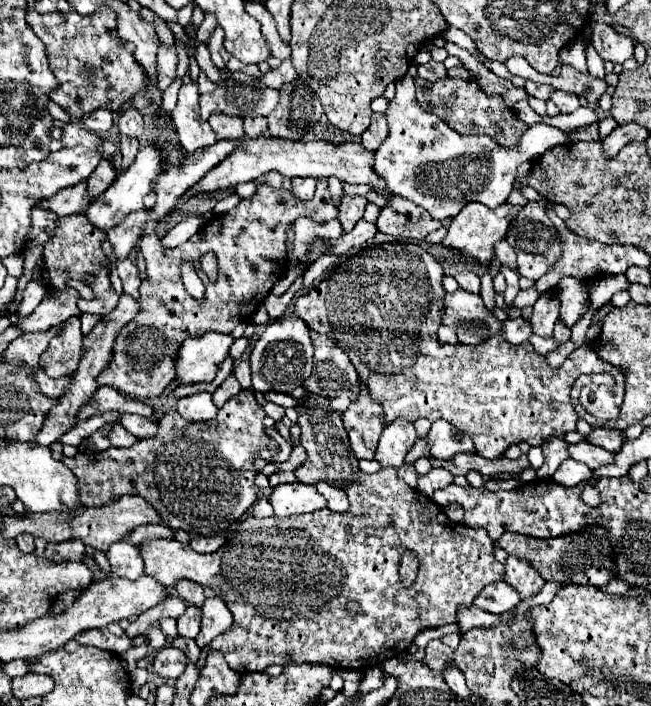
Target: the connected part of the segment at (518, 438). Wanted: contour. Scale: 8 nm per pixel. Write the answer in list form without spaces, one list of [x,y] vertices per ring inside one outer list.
[[[387,242],[387,244],[379,244],[379,246],[369,246],[369,248],[363,248],[359,250],[355,256],[347,258],[343,264],[335,266],[329,276],[325,280],[321,280],[313,290],[309,290],[305,296],[299,296],[295,300],[295,312],[307,322],[307,326],[313,330],[313,332],[319,332],[319,334],[325,334],[329,338],[333,338],[345,352],[347,356],[351,358],[353,366],[357,368],[357,374],[361,376],[363,382],[367,382],[367,388],[371,392],[371,398],[383,406],[383,422],[385,426],[391,424],[395,418],[403,418],[403,420],[409,420],[409,422],[415,422],[417,418],[427,418],[431,422],[443,418],[451,424],[455,424],[461,432],[465,432],[473,444],[475,444],[475,450],[479,456],[483,458],[497,458],[501,456],[511,444],[519,444],[519,442],[527,442],[529,446],[539,446],[543,444],[543,440],[551,438],[551,436],[563,436],[571,430],[575,430],[575,422],[577,422],[577,412],[573,410],[571,406],[571,400],[569,400],[569,392],[571,392],[571,386],[573,382],[581,376],[581,374],[593,374],[593,372],[609,372],[616,382],[619,382],[619,386],[623,386],[623,398],[625,392],[624,374],[618,367],[611,366],[611,364],[605,364],[603,360],[599,360],[595,356],[595,352],[589,348],[589,346],[581,346],[577,350],[571,352],[571,356],[565,360],[565,364],[561,368],[551,368],[545,360],[545,356],[539,356],[533,352],[533,348],[529,344],[519,344],[519,346],[511,346],[503,336],[493,336],[477,346],[465,346],[465,344],[441,344],[437,340],[437,328],[439,328],[439,322],[441,322],[441,316],[443,316],[443,296],[445,296],[445,290],[441,286],[441,278],[443,278],[443,268],[441,264],[431,256],[427,254],[427,250],[423,246],[417,246],[417,244],[401,244],[401,242]]]

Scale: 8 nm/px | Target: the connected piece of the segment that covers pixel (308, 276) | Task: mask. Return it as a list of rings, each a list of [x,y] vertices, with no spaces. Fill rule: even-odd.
[[[339,255],[320,256],[303,276],[303,288],[311,288],[323,278],[327,270],[335,265]]]

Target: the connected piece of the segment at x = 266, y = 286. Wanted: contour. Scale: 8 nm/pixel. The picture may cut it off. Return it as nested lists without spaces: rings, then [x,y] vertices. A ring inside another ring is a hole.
[[[317,180],[315,196],[309,202],[297,200],[289,190],[273,190],[261,184],[261,188],[257,188],[251,198],[241,200],[233,212],[209,220],[201,232],[169,250],[161,246],[155,234],[157,222],[149,220],[143,226],[139,248],[147,260],[145,282],[155,284],[141,284],[141,310],[117,336],[113,360],[105,372],[101,372],[99,384],[113,386],[131,398],[157,398],[175,378],[175,356],[185,338],[201,336],[203,332],[231,334],[239,322],[247,322],[255,314],[273,284],[281,278],[281,272],[285,274],[285,266],[281,264],[287,264],[287,228],[295,224],[299,216],[309,216],[317,224],[323,224],[337,218],[337,212],[327,180]],[[207,250],[213,250],[217,256],[219,276],[215,282],[205,276],[199,264]],[[185,260],[199,270],[199,278],[205,282],[205,296],[201,300],[189,296],[183,286],[179,266]]]

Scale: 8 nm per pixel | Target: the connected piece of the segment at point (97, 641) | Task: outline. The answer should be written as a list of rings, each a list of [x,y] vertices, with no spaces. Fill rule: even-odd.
[[[109,624],[107,628],[95,628],[95,630],[81,632],[79,636],[75,636],[75,640],[83,646],[97,646],[97,648],[103,648],[115,654],[121,654],[131,648],[131,640],[127,638],[125,630],[121,630],[119,624]]]

